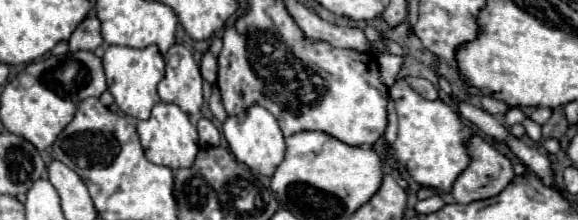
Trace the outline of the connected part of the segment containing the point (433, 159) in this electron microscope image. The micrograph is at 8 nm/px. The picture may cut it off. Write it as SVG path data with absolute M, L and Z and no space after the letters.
M402 79L392 85L390 95L396 101L398 113L398 135L394 141L398 163L406 167L416 183L440 191L450 191L458 173L462 173L462 169L466 169L466 165L470 163L466 141L470 139L470 135L474 135L474 131L462 121L456 109L446 105L442 99L424 99Z

